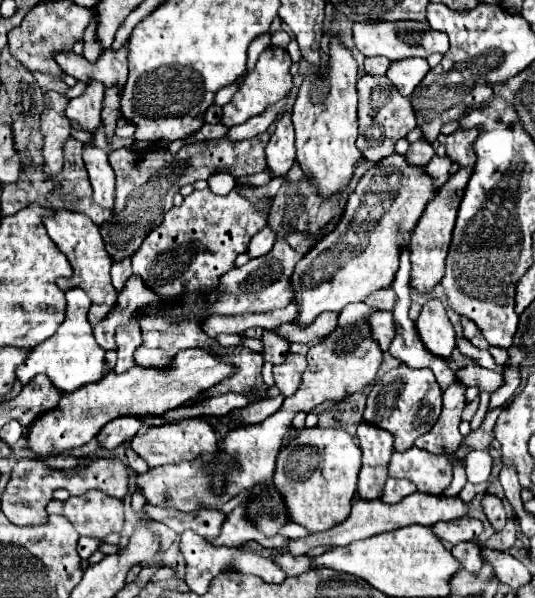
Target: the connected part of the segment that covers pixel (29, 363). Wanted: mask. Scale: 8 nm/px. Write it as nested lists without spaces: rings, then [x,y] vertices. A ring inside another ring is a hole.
[[[71,288],[67,294],[67,314],[65,322],[57,332],[41,342],[37,348],[31,350],[27,360],[17,368],[17,378],[21,384],[29,384],[37,374],[49,376],[53,386],[61,392],[73,392],[73,388],[79,388],[85,382],[101,380],[107,372],[107,360],[105,360],[105,350],[95,342],[93,328],[87,320],[87,312],[91,306],[89,296],[81,292],[81,288]]]

